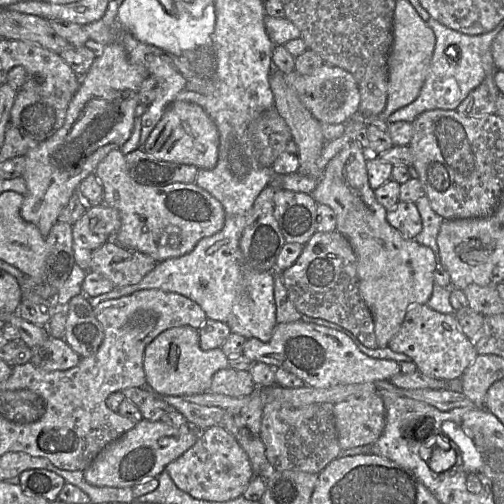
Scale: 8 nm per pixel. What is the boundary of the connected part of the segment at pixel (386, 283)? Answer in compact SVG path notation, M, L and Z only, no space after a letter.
M356 141L350 142L330 160L311 195L317 203L326 204L334 210L337 231L344 235L353 247L357 257L360 293L372 313L378 346L385 348L400 330L408 308L415 304L427 304L429 301L435 283L437 262L431 248L415 239L405 238L387 221L387 209L378 202L368 180L366 162L371 154Z

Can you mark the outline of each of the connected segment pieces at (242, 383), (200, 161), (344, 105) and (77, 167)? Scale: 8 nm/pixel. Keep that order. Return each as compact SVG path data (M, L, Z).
M228 367L213 375L209 392L241 398L253 394L256 389L249 371Z
M177 100L165 109L141 149L159 160L210 170L217 164L218 148L218 129L205 110L198 104Z
M323 63L310 75L296 71L285 74L287 84L293 88L302 104L320 123L346 124L360 106L360 92L352 74L346 70Z
M120 43L105 45L98 51L89 71L81 77L80 86L69 103L62 127L25 155L26 164L22 177L26 182L27 192L21 206L21 215L27 222L36 225L45 238L59 220L59 215L71 196L78 191L80 183L94 173L97 165L111 150L120 149L129 139L139 104L138 91L148 76L149 73L143 66L129 61L127 52Z

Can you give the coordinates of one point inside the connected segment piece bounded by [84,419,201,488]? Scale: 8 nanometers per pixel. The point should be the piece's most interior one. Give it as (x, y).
(142, 453)

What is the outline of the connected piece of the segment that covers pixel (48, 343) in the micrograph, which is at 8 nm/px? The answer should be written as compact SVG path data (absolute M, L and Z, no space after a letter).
M48 338L41 344L31 348L30 362L44 371L65 371L80 363L81 357L68 345L64 338Z

